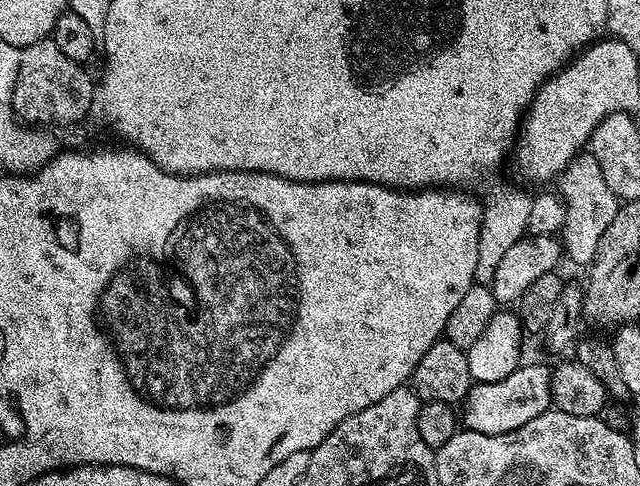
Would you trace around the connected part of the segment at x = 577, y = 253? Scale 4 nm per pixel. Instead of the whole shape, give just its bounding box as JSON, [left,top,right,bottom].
[559,152,619,268]

